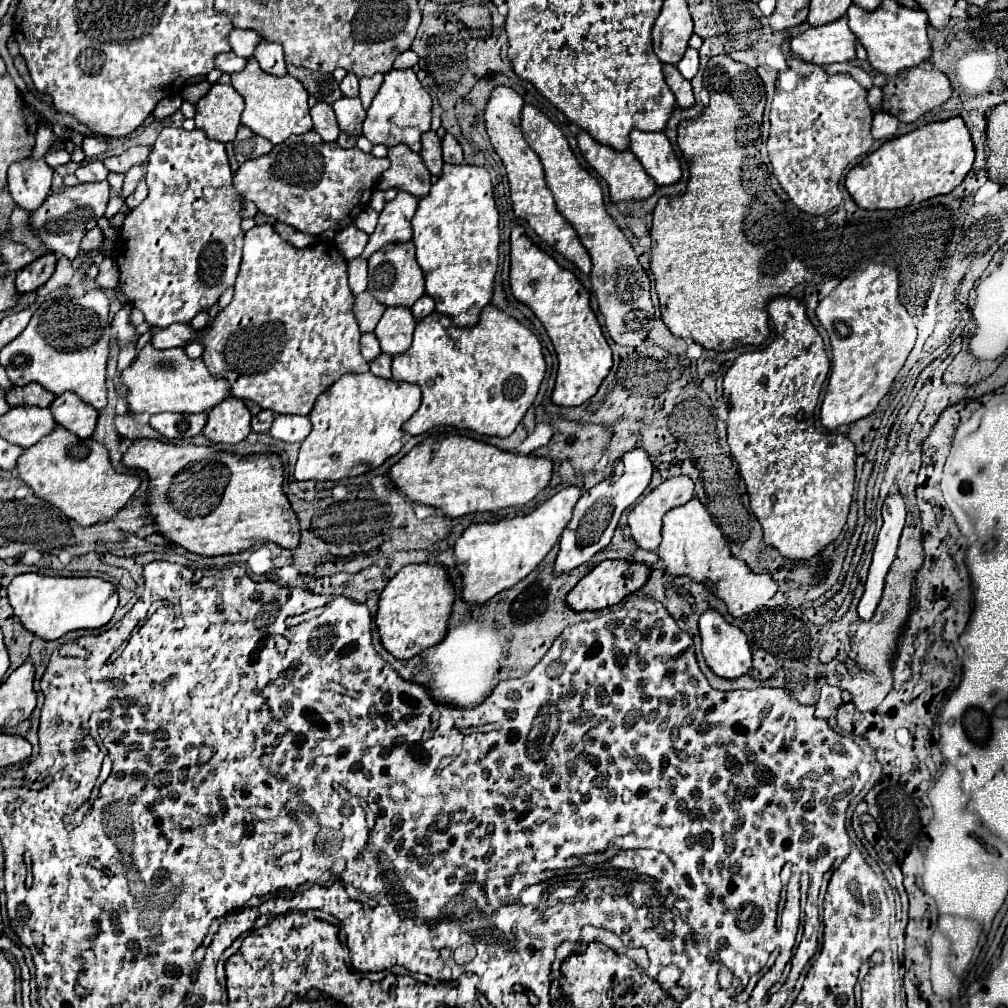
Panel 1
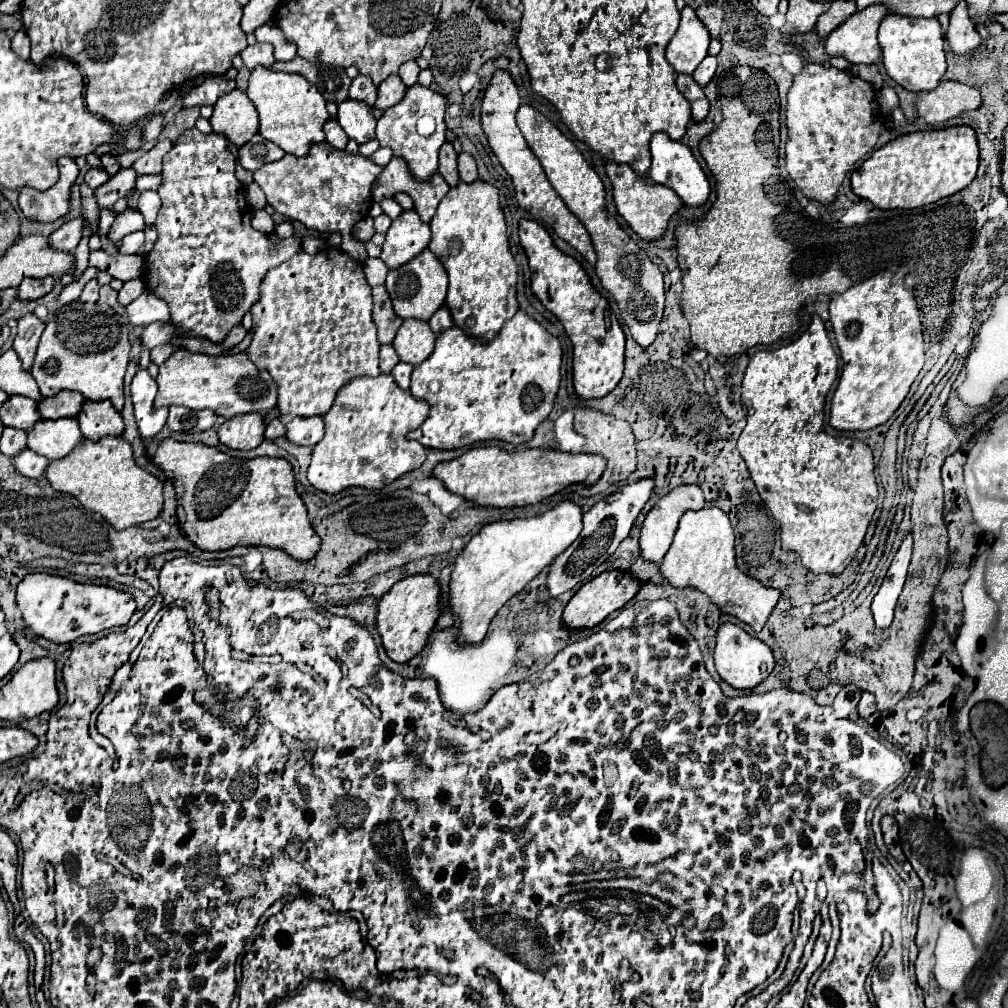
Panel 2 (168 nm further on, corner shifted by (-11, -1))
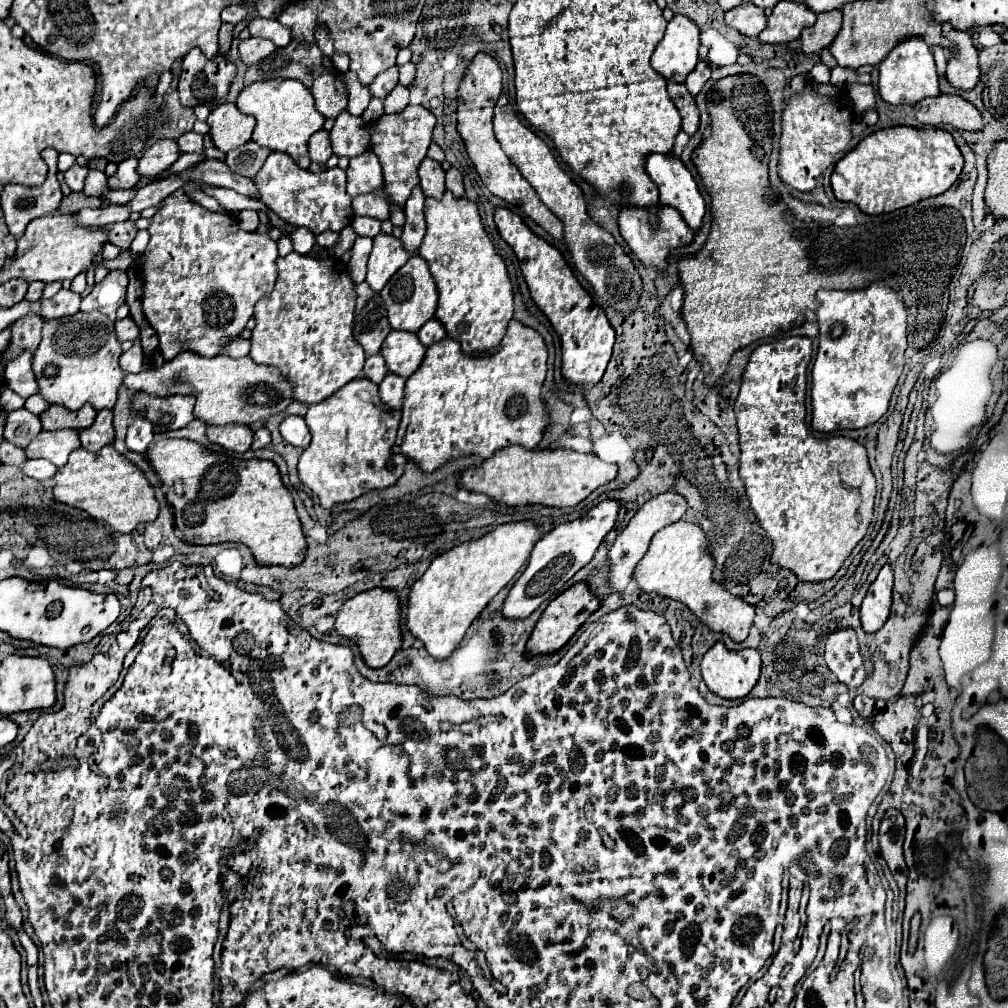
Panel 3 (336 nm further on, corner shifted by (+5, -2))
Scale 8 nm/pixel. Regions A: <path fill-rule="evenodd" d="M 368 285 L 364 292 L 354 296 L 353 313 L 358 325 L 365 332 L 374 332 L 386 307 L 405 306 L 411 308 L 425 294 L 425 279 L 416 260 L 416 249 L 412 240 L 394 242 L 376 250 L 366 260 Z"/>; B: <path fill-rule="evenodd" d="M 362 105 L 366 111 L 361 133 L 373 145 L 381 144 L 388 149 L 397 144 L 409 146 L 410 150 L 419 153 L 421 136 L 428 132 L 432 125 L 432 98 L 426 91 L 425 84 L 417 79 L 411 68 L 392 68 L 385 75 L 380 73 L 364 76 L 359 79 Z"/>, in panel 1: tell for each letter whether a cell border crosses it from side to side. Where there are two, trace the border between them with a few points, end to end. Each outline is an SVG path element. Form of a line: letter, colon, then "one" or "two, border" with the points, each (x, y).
A: two, border (366, 288), (377, 300), (386, 306)
B: two, border (384, 75), (376, 93), (366, 111)

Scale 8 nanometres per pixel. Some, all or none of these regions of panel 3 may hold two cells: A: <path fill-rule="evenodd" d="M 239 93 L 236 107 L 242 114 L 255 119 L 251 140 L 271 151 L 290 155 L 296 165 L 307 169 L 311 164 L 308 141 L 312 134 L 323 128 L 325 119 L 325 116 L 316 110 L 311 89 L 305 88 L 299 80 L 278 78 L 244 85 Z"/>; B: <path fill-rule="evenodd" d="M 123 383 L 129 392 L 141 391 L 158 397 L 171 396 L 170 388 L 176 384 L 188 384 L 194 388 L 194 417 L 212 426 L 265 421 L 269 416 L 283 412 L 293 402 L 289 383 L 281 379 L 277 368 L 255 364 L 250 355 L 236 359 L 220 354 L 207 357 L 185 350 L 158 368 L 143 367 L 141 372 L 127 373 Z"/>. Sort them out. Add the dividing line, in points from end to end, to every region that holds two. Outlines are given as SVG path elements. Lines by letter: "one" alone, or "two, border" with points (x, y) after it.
A: one
B: one

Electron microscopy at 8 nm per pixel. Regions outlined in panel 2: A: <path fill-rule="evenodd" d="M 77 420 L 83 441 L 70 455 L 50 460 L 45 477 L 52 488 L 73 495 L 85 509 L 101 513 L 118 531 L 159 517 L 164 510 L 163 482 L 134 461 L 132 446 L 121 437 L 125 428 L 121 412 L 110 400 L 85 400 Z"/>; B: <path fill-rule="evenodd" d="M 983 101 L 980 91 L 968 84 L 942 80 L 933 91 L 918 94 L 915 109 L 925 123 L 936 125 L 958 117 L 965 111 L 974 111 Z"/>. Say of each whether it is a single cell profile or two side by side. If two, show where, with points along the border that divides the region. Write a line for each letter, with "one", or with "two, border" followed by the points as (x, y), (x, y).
A: two, border (120, 436), (110, 434), (94, 441), (88, 438), (83, 439)
B: one

